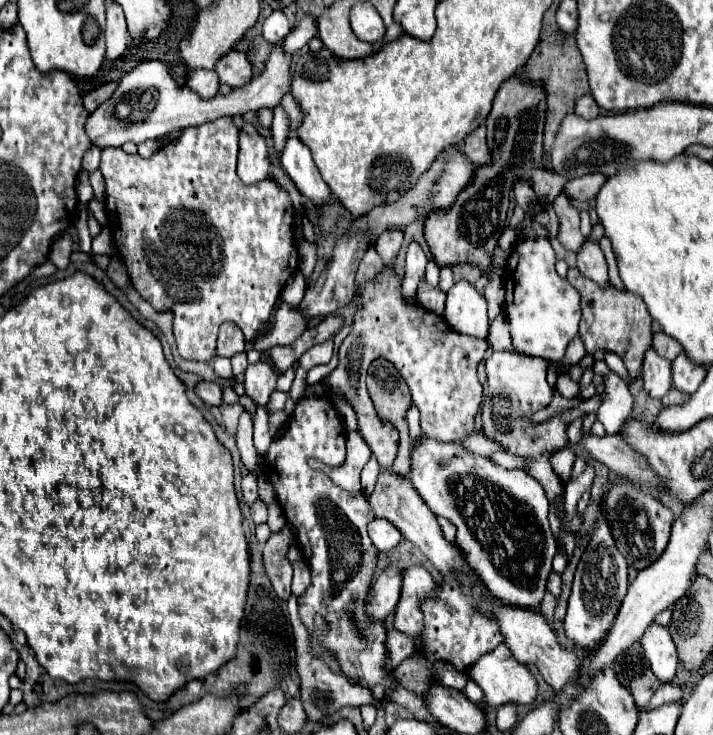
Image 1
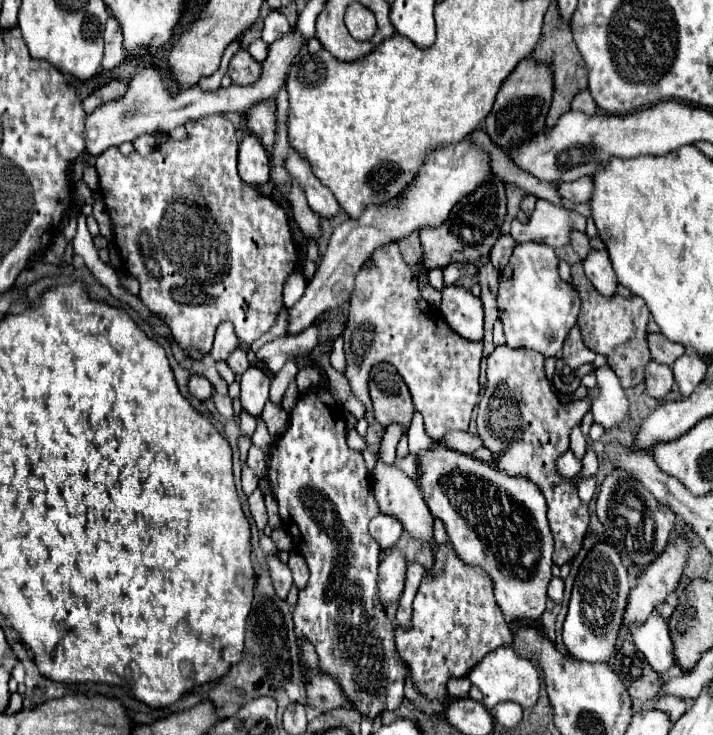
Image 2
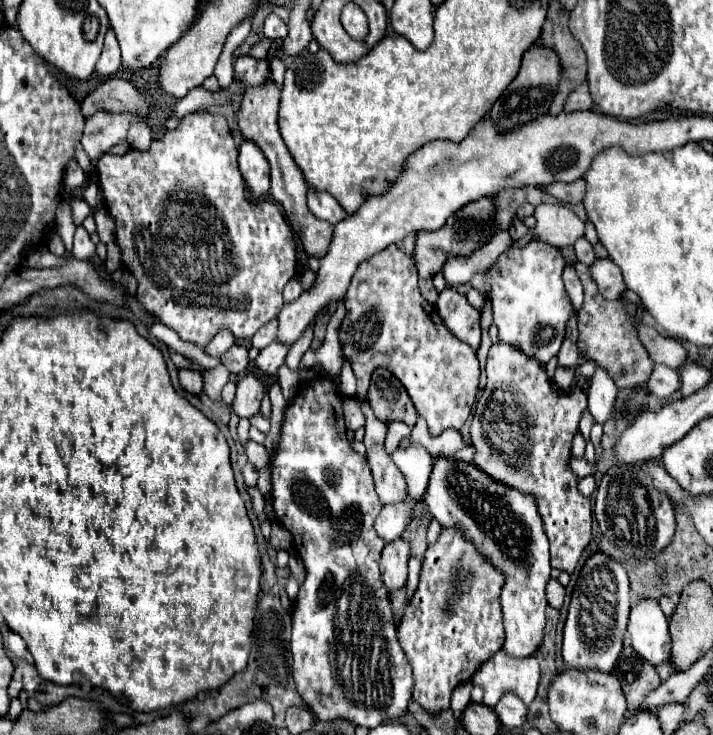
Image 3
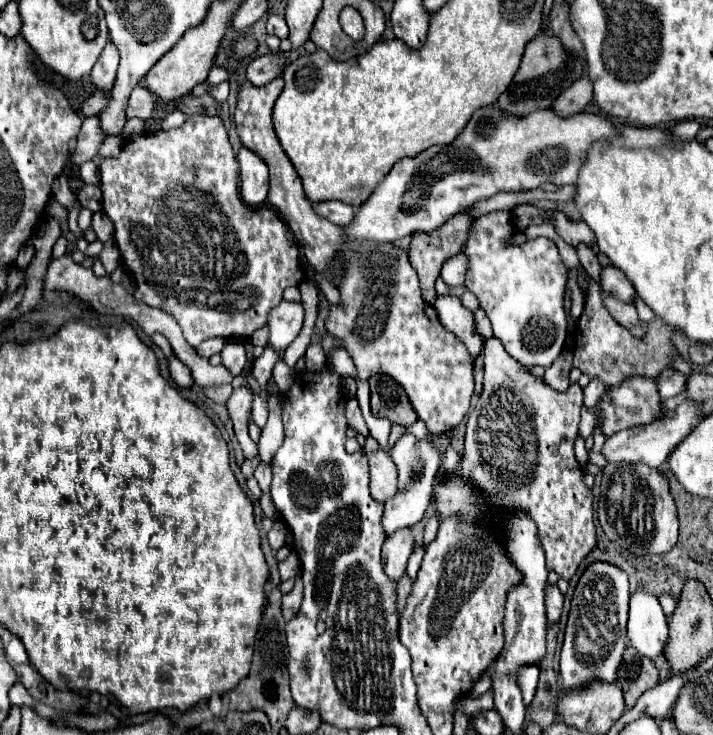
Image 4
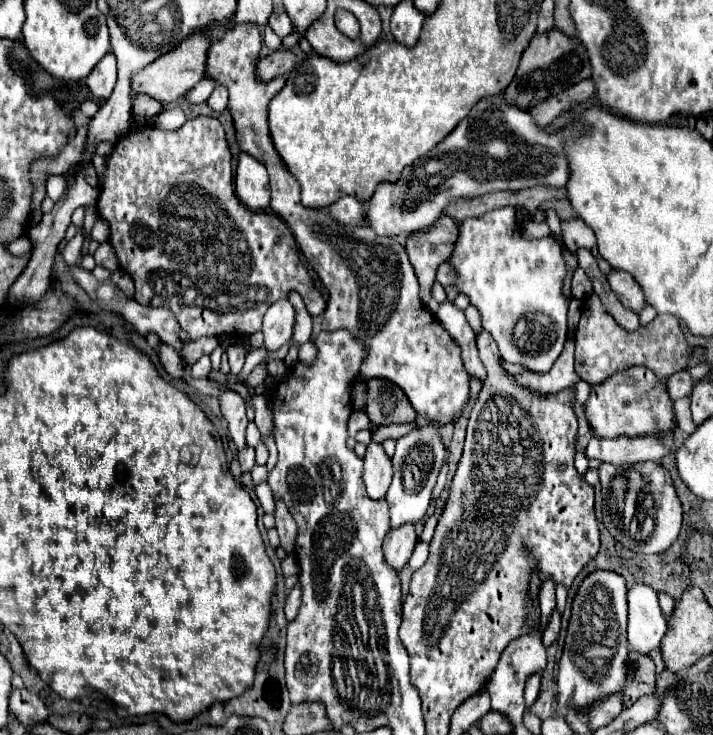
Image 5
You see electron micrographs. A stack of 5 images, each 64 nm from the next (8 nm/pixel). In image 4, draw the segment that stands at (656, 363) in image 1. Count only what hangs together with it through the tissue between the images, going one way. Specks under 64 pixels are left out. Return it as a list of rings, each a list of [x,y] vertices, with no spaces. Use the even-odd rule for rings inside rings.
[[[668,368],[668,370],[664,370],[664,372],[656,378],[656,386],[658,386],[658,392],[660,392],[660,398],[662,398],[662,400],[672,398],[672,396],[684,392],[686,374]]]

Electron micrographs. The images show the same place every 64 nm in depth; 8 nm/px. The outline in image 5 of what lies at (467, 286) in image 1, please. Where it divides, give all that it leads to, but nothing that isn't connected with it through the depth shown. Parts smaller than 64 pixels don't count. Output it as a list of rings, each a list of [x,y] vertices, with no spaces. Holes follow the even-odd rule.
[[[446,300],[446,302],[440,304],[436,318],[442,322],[442,326],[448,330],[448,334],[460,344],[464,366],[466,366],[468,374],[484,380],[486,378],[486,370],[484,370],[484,366],[482,366],[480,358],[478,358],[476,336],[474,336],[474,330],[470,328],[470,324],[466,320],[464,310],[456,308],[454,302]]]

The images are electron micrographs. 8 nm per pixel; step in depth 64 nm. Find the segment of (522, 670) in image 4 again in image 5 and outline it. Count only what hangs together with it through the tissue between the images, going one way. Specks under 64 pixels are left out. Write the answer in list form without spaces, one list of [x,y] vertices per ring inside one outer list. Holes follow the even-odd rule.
[[[540,674],[528,676],[528,680],[526,680],[526,692],[524,692],[526,706],[532,706],[532,702],[534,702],[536,696],[538,696],[538,690],[540,690]]]

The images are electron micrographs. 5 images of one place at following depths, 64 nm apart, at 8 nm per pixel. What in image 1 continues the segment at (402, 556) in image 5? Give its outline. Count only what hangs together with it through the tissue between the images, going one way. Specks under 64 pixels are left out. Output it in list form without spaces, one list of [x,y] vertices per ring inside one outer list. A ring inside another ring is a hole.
[[[388,566],[374,582],[366,604],[366,614],[372,622],[386,622],[388,614],[394,612],[400,598],[400,586],[402,586],[400,570],[396,566]]]

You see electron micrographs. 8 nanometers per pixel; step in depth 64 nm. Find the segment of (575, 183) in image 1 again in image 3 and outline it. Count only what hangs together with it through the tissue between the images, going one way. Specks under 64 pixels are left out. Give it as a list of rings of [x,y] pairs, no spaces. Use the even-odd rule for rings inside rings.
[[[576,180],[572,184],[560,184],[560,182],[554,182],[554,184],[548,184],[546,186],[546,192],[552,194],[554,198],[562,200],[562,202],[570,202],[570,204],[580,204],[584,200],[584,192],[586,192],[586,184],[584,180]]]

